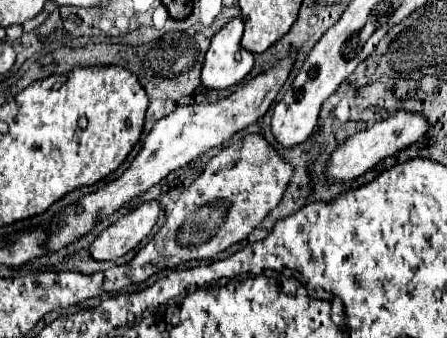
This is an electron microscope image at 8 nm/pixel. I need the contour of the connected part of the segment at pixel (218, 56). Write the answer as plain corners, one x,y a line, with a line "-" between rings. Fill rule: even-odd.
233,19
229,21
211,41
211,47
205,55
203,61
203,71
201,71
201,83
207,89
229,89
237,83
241,83
251,69
255,67
255,57
253,53
247,53
239,43
241,43
241,35
243,35
243,21
241,19

